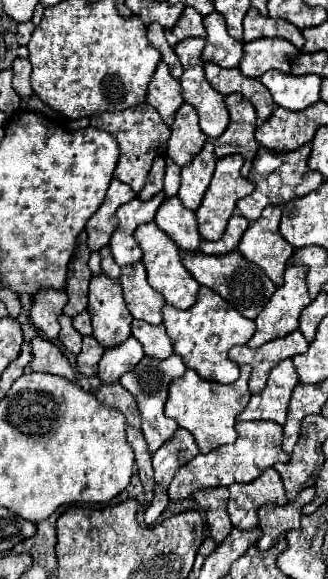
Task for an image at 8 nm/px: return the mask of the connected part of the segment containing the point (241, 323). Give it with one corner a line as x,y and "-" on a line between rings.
200,286
198,300
188,310
178,310
170,304
164,306
164,326
174,344
174,352
184,360
184,364
198,372
200,378
230,384
238,378
238,364
228,358
228,350
236,344
246,344
256,332
254,320
244,318
236,308
232,308
222,296
212,288

